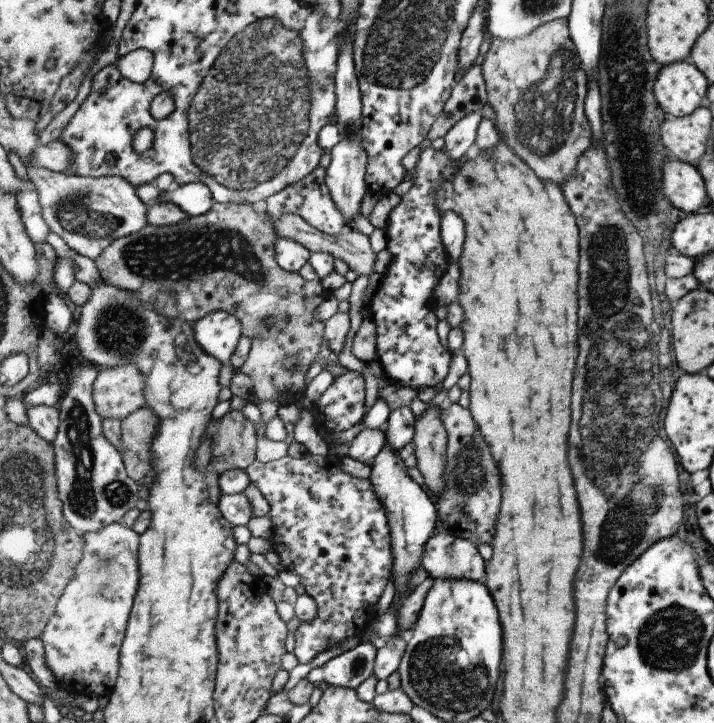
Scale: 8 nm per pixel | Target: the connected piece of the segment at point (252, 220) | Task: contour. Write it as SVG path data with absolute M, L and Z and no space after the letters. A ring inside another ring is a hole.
M215 202L211 207L211 210L201 216L190 216L186 221L174 224L173 226L162 227L148 224L143 230L140 230L135 234L118 238L113 244L111 244L111 246L108 246L104 250L101 253L101 256L96 258L95 261L99 267L101 276L107 284L135 293L139 297L139 300L147 303L158 313L162 313L162 315L167 318L181 319L194 324L204 316L210 315L215 311L226 310L227 312L235 313L235 316L238 316L238 319L242 322L243 336L249 337L252 340L252 349L250 350L249 358L241 368L241 371L253 380L254 392L251 396L255 396L254 402L257 402L257 404L261 402L261 400L270 400L277 406L281 406L300 403L305 390L307 390L307 387L305 388L305 382L307 382L307 370L311 368L313 362L316 362L316 358L324 353L324 343L326 342L324 332L326 324L315 318L315 308L319 308L319 304L325 300L329 292L327 292L321 280L308 281L306 278L303 278L303 275L300 272L296 273L295 271L288 271L278 263L276 244L278 243L280 236L277 234L277 231L268 216L269 214L267 214L266 208L262 208L261 206L254 206L249 203L240 205L237 203ZM289 356L293 356L296 359L293 370L288 370L285 368L285 364L283 364Z

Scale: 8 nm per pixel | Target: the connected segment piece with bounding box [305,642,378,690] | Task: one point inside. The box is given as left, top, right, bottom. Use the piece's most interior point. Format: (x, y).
(349, 669)

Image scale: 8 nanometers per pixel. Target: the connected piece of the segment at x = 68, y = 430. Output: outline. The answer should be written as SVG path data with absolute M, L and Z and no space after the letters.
M83 359L74 363L60 400L60 427L58 438L53 442L64 513L75 530L84 536L102 531L113 523L121 523L125 514L141 500L139 483L129 476L122 453L103 430L103 418L94 399L94 384L98 374L95 366Z

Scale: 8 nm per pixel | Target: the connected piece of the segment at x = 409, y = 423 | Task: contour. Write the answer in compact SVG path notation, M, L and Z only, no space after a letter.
M409 405L393 409L388 420L387 443L401 452L405 444L414 440L416 417Z

